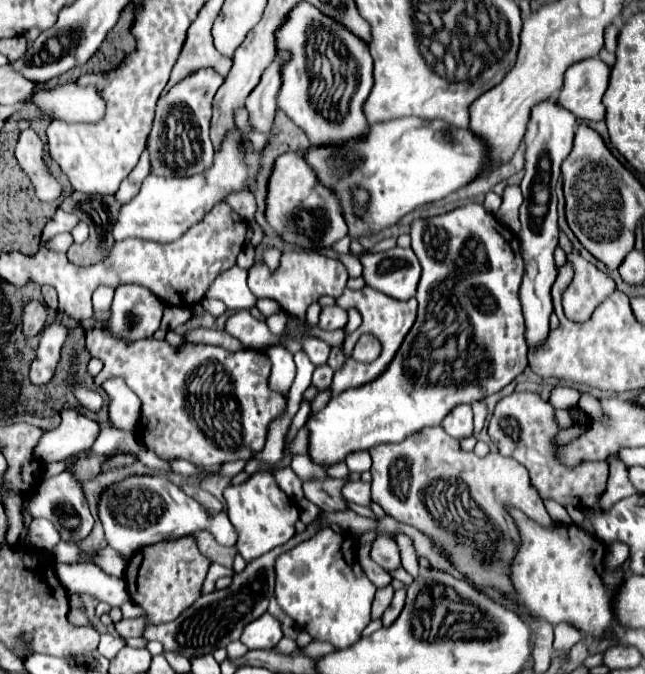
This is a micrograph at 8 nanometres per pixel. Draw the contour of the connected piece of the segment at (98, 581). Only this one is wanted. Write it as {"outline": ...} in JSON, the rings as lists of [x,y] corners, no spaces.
{"outline":[[[93,563],[57,565],[55,575],[69,594],[91,593],[97,599],[109,603],[111,607],[121,607],[131,599],[125,581],[107,575],[103,569],[97,569]]]}

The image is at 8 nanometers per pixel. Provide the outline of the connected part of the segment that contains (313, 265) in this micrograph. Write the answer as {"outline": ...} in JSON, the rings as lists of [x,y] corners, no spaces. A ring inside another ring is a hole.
{"outline":[[[288,245],[288,250],[281,255],[277,271],[269,271],[269,267],[265,263],[257,263],[249,269],[247,285],[255,297],[259,297],[259,299],[265,297],[265,299],[277,301],[289,317],[305,319],[307,307],[311,303],[315,303],[319,297],[331,295],[337,299],[343,293],[347,279],[349,279],[347,271],[341,261],[323,257],[313,250],[305,251],[296,245]]]}

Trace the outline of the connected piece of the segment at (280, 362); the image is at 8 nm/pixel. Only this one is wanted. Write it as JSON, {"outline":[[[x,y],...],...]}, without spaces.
{"outline":[[[269,347],[269,359],[273,363],[271,377],[269,377],[269,387],[283,397],[289,395],[289,389],[293,385],[295,377],[295,363],[293,363],[293,353],[289,353],[285,347]]]}

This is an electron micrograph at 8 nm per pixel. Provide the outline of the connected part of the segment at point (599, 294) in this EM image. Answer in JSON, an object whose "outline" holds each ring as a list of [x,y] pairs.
{"outline":[[[567,253],[566,258],[575,271],[575,277],[563,294],[564,313],[569,320],[583,323],[591,317],[595,307],[615,291],[615,283],[607,273],[599,271],[581,255]]]}

